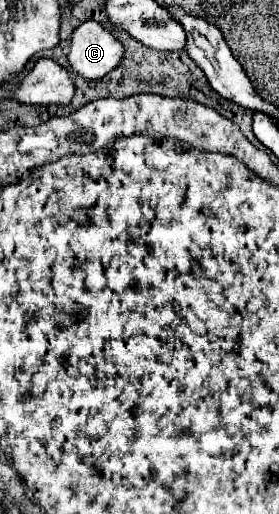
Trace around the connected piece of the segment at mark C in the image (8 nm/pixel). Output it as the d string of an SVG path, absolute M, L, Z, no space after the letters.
M87 20L71 34L67 58L75 74L99 80L121 62L123 46L99 22Z

